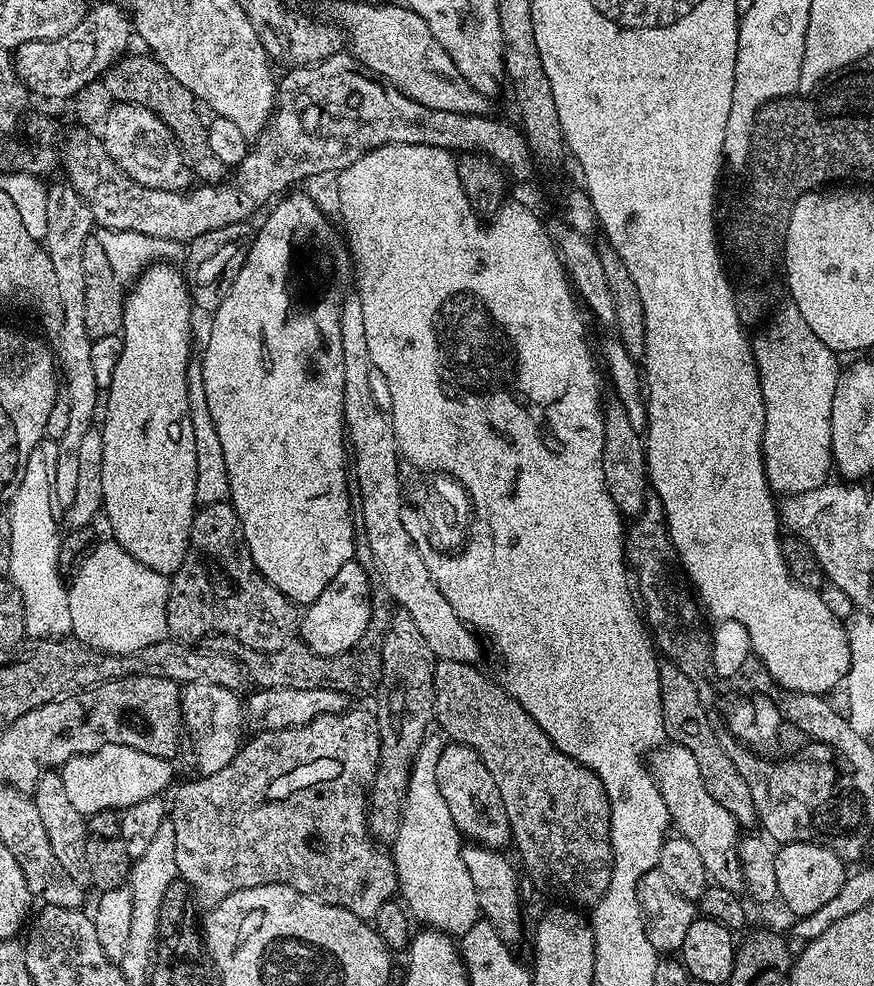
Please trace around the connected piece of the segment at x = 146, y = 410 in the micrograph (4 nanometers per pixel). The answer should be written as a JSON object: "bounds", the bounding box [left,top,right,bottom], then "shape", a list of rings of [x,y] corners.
{"bounds":[102,262,196,577],"shape":[[[157,262],[145,268],[142,275],[127,289],[124,301],[124,327],[122,329],[123,348],[117,365],[114,366],[113,380],[106,389],[106,404],[108,409],[103,409],[102,420],[102,494],[104,495],[103,515],[108,515],[108,528],[112,531],[111,539],[126,550],[142,566],[150,566],[150,570],[161,572],[163,576],[171,577],[182,566],[188,553],[188,539],[192,533],[192,517],[196,515],[196,491],[194,478],[196,477],[196,451],[194,450],[194,426],[190,422],[188,413],[188,366],[192,356],[192,312],[194,301],[190,285],[185,273],[180,272],[168,262]]]}

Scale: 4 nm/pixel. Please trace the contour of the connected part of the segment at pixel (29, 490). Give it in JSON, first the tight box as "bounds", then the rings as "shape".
{"bounds":[6,446,72,640],"shape":[[[41,446],[34,450],[34,454],[30,454],[22,482],[12,495],[6,512],[12,531],[10,579],[22,594],[25,633],[38,640],[64,638],[72,631],[68,589],[59,572],[62,532],[56,529],[56,516],[52,513],[52,476],[46,472],[47,452],[47,449]]]}

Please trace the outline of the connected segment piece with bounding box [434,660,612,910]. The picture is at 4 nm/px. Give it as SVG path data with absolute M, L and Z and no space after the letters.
M436 661L435 723L438 728L440 724L439 731L445 737L473 748L486 770L490 770L490 778L494 778L494 786L498 786L498 794L510 822L511 843L514 848L516 844L520 851L519 863L522 868L524 863L533 886L553 896L556 899L553 901L580 910L591 909L606 894L612 877L612 843L608 840L610 809L602 782L586 766L559 752L548 735L524 712L524 707L509 694L508 689L478 669L476 664Z

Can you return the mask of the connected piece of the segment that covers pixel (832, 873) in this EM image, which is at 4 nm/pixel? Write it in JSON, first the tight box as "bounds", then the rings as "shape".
{"bounds":[774,842,846,918],"shape":[[[802,842],[779,845],[774,862],[774,870],[778,874],[779,903],[784,903],[796,918],[814,914],[814,910],[822,910],[822,906],[826,906],[826,902],[830,902],[830,898],[842,890],[846,879],[844,868],[845,861],[826,846]]]}

